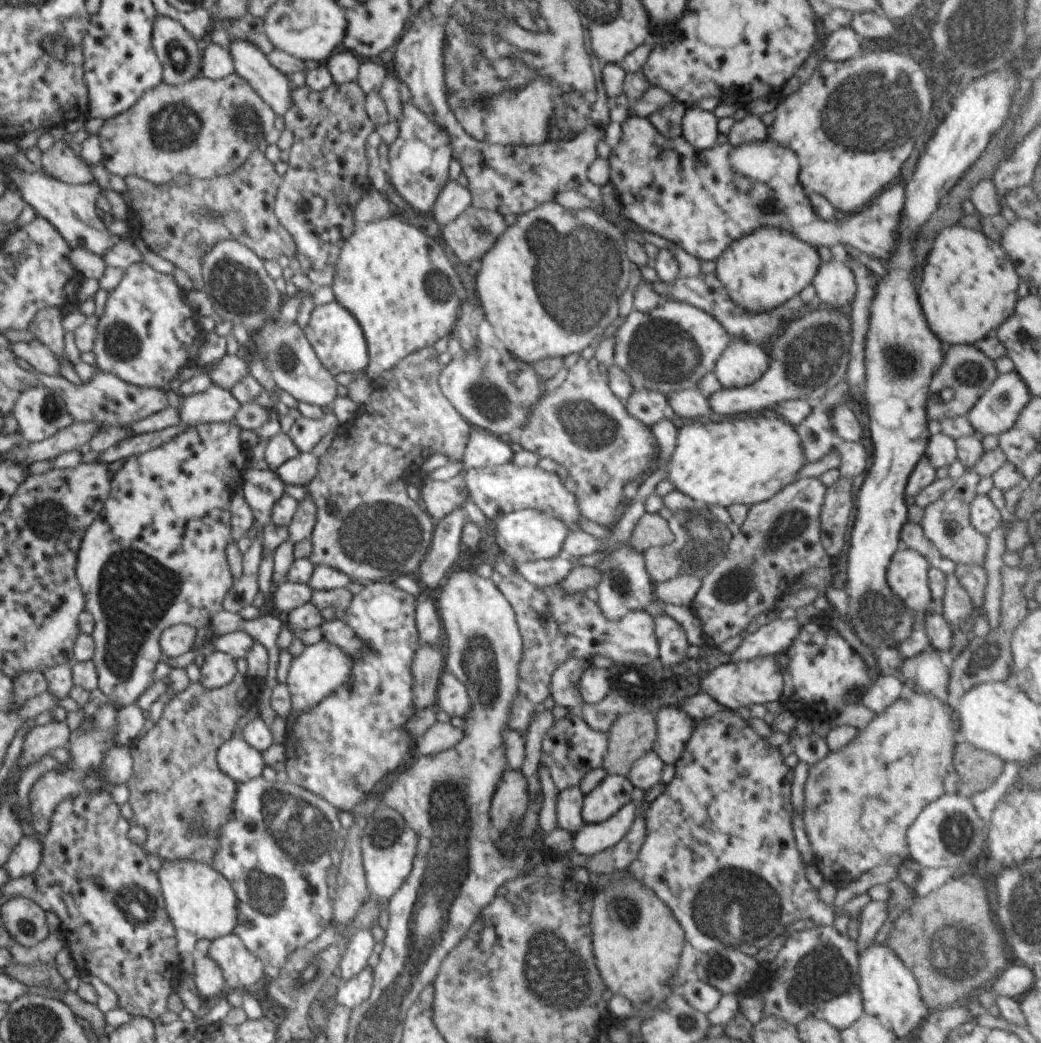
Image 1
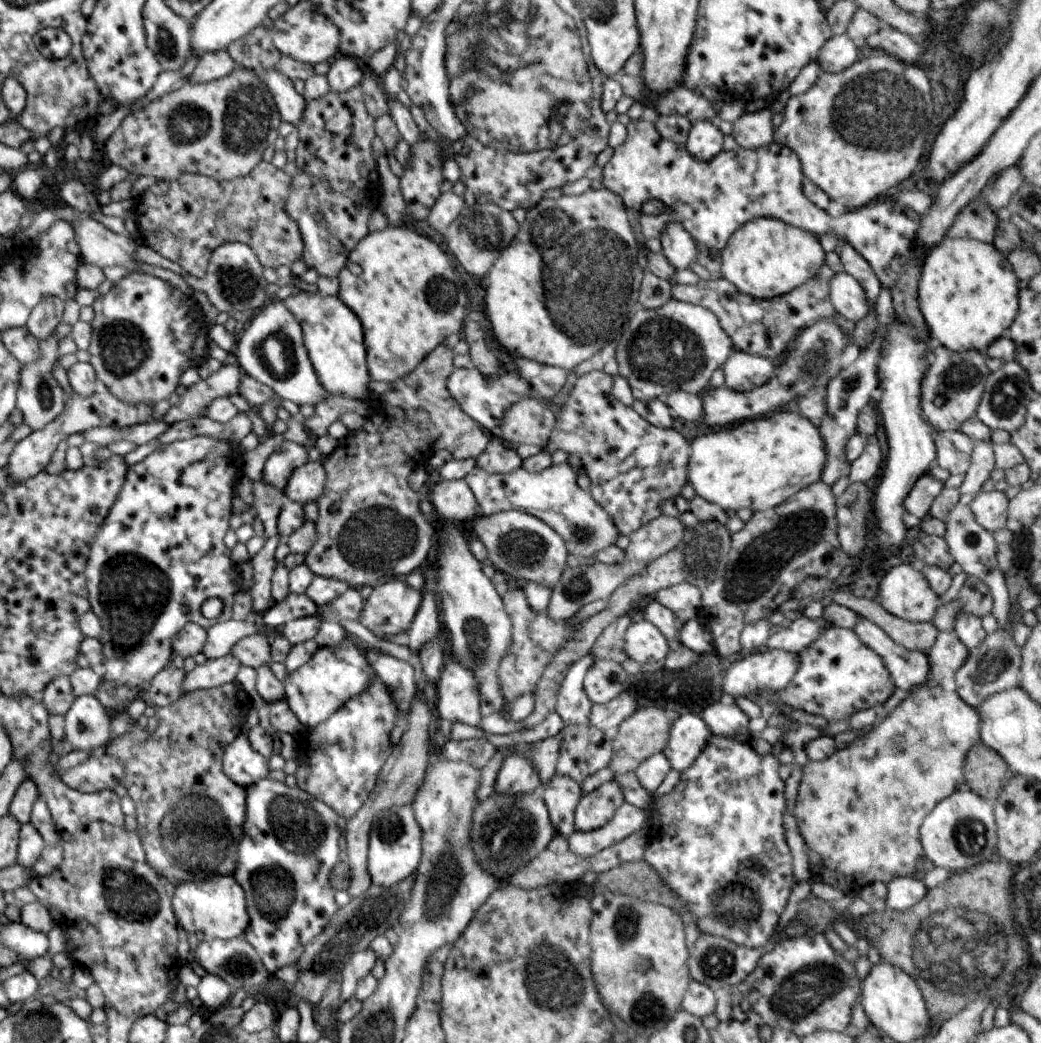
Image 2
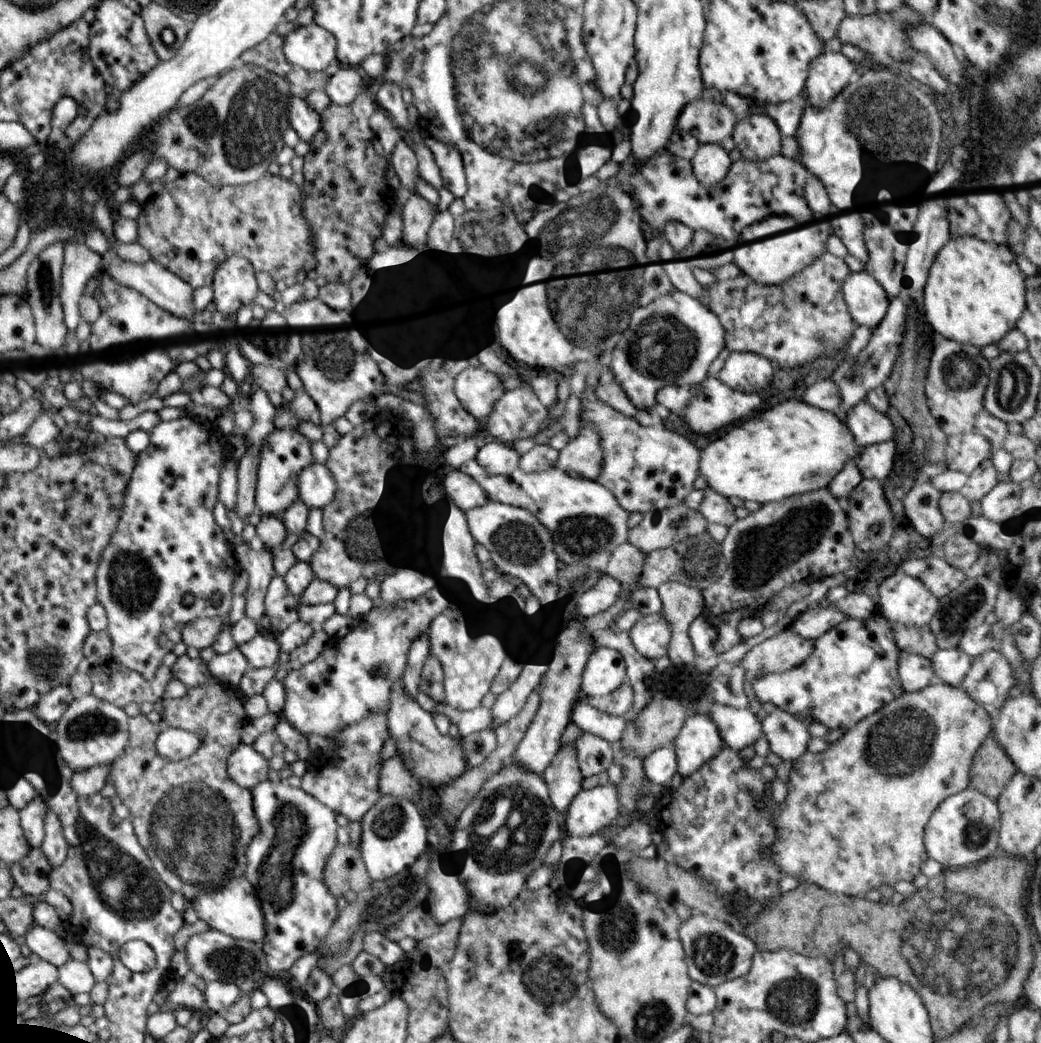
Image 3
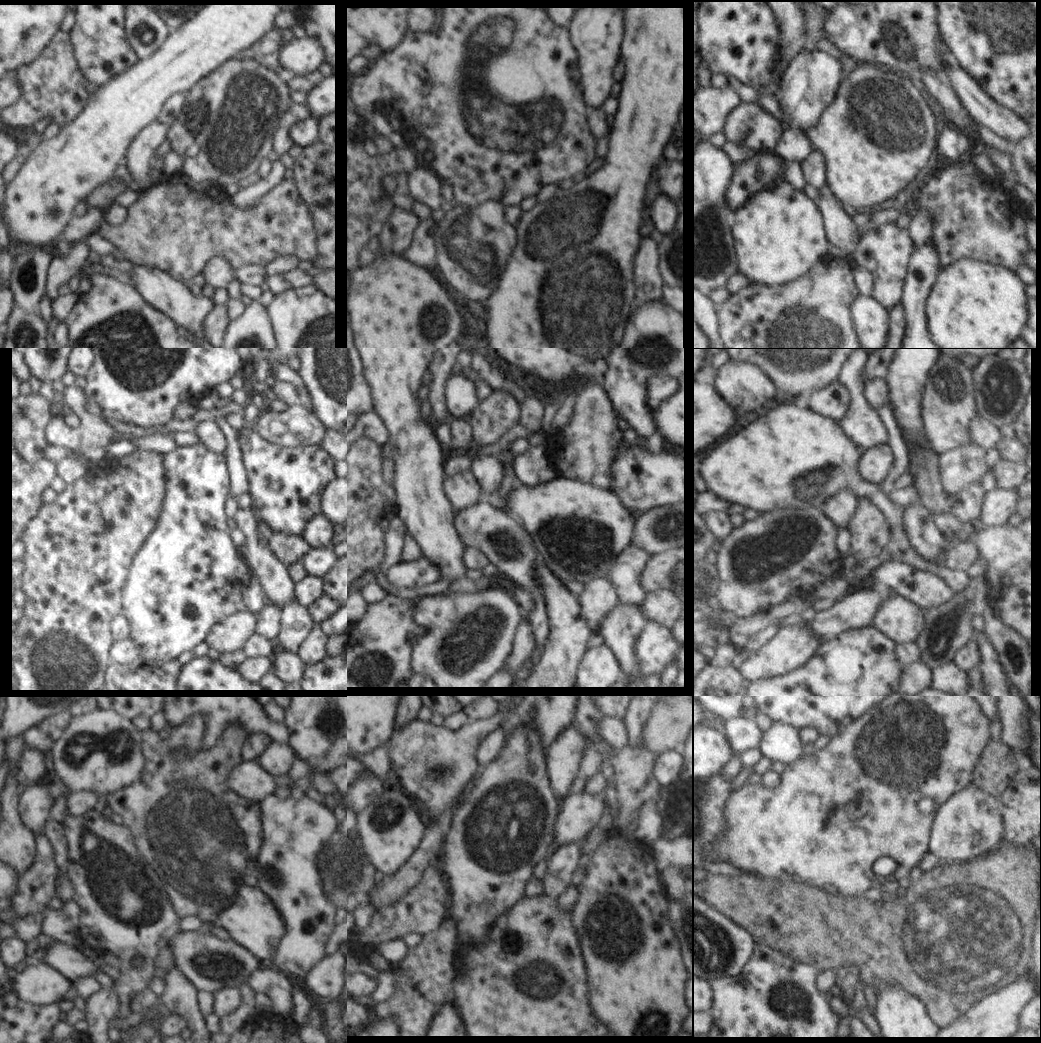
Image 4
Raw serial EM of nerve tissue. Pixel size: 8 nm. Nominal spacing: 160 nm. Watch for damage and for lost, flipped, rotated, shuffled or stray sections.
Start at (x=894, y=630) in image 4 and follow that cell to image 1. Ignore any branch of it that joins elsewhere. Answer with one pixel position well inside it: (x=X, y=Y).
(x=909, y=576)

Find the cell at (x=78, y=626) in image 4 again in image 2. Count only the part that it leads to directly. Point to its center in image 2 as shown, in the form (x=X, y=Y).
(x=33, y=565)

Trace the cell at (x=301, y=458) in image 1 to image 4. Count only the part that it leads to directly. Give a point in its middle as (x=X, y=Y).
(x=338, y=502)

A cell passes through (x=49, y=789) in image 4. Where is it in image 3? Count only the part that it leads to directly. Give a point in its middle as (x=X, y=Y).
(x=32, y=817)

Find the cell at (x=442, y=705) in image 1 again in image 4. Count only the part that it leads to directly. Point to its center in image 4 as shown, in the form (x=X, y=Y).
(x=465, y=638)

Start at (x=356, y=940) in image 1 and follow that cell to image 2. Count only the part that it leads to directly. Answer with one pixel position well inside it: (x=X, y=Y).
(x=361, y=964)

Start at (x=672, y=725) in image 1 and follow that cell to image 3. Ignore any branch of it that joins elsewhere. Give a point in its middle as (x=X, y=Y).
(x=699, y=741)

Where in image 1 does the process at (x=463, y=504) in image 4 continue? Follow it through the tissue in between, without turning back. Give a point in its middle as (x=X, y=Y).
(x=440, y=498)

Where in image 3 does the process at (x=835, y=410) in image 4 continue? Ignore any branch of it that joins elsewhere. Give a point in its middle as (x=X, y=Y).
(x=826, y=395)

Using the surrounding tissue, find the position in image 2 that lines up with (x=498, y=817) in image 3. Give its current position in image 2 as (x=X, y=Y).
(x=499, y=821)

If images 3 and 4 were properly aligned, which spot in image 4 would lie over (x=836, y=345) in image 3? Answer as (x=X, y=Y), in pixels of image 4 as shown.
(x=827, y=354)

